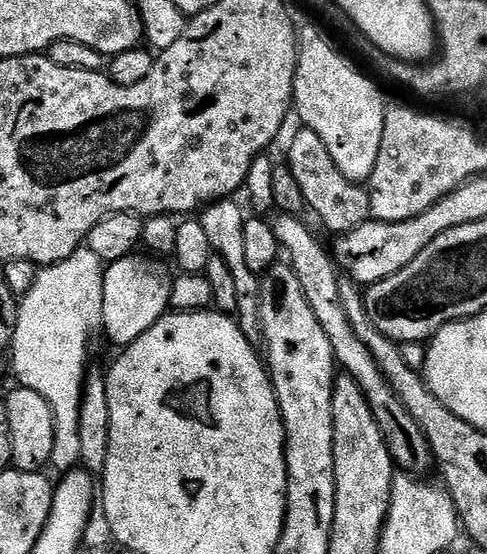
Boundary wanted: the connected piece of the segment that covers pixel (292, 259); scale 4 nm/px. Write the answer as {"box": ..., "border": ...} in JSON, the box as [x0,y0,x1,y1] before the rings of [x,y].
{"box":[270,212,434,475],"border":[[[277,212],[271,218],[270,224],[274,235],[278,239],[281,250],[286,254],[287,264],[292,266],[294,275],[298,275],[298,283],[302,283],[302,291],[306,294],[306,303],[314,310],[314,316],[322,327],[322,332],[330,338],[330,347],[334,347],[336,364],[347,376],[362,387],[362,395],[366,395],[366,403],[370,403],[370,411],[374,411],[374,419],[378,419],[378,427],[384,436],[386,447],[390,451],[393,462],[405,474],[428,475],[424,473],[433,472],[434,458],[432,448],[414,415],[406,411],[402,399],[390,387],[386,375],[382,375],[382,367],[370,355],[370,347],[358,339],[358,331],[350,323],[346,315],[346,307],[342,307],[342,291],[340,282],[342,280],[341,270],[338,268],[335,256],[312,234],[310,226],[304,222],[303,216],[294,213]]]}

